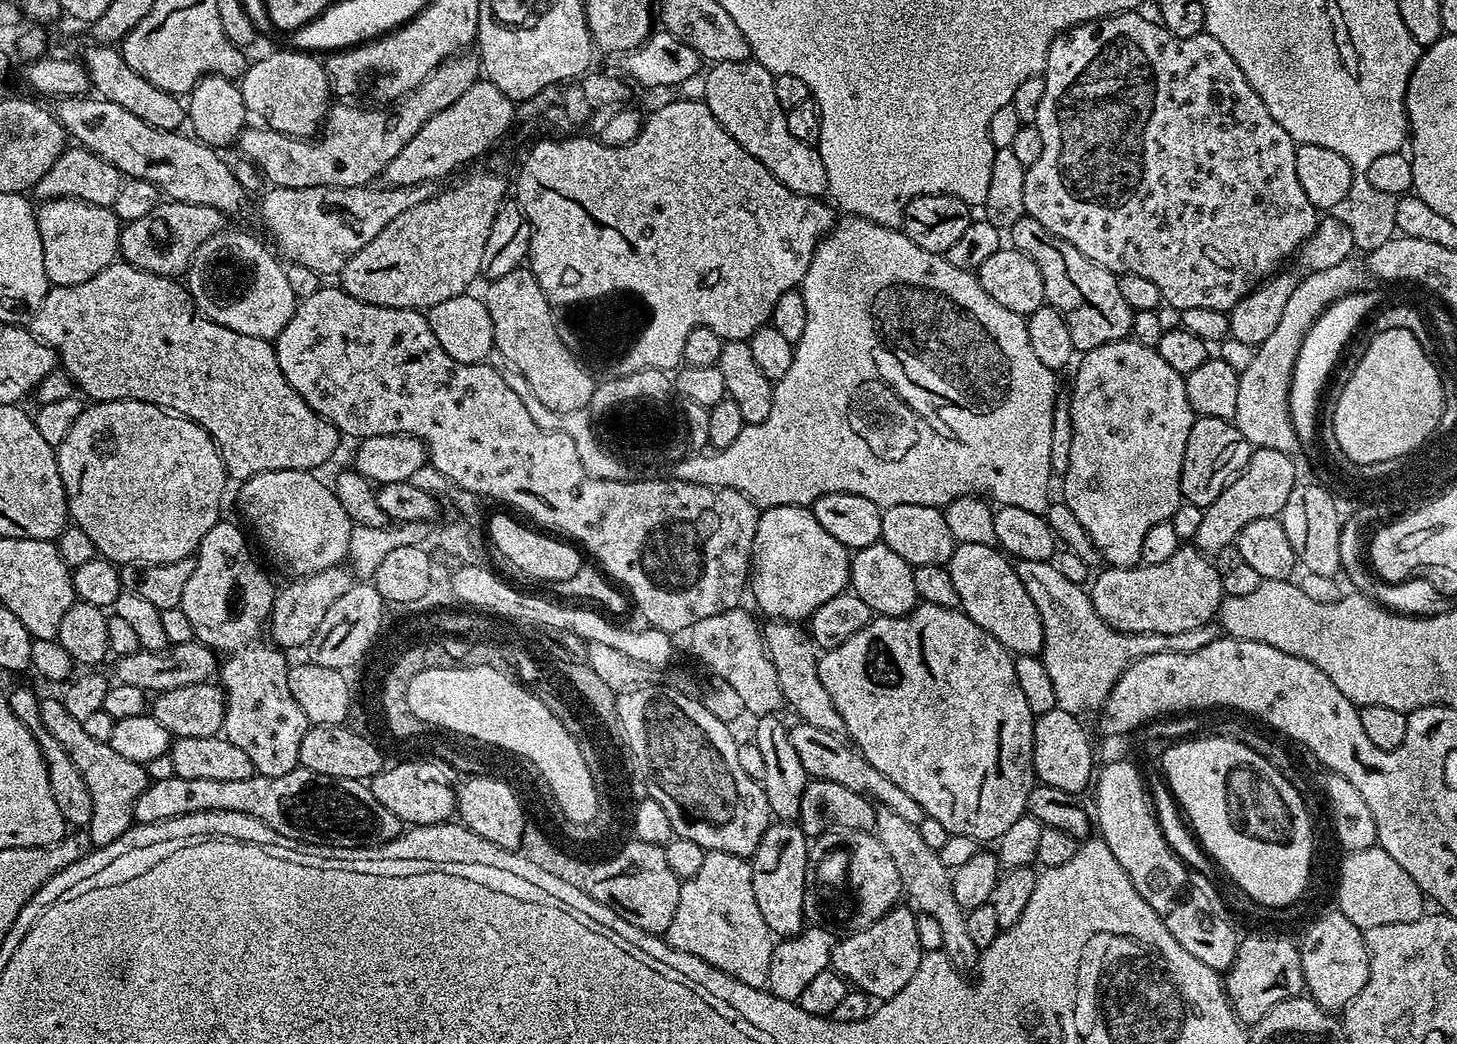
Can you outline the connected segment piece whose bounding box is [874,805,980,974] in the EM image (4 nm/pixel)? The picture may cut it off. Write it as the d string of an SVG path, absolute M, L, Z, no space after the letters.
M877 805L874 834L893 859L899 877L902 878L903 893L907 899L909 896L913 901L910 902L919 913L926 913L930 918L937 919L942 933L941 951L944 951L947 960L961 974L975 973L979 967L980 950L967 933L967 913L955 901L951 873L943 866L939 853L930 850L930 846L923 841L917 825L903 821L888 807Z

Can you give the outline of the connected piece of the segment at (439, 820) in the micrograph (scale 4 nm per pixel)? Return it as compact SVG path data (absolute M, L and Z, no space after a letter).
M404 760L401 764L385 767L384 771L379 772L377 776L373 776L370 781L370 787L374 798L378 798L378 802L382 802L382 806L386 806L386 810L390 810L390 814L394 814L401 822L408 826L418 824L443 824L453 819L456 812L456 793L457 789L454 785L457 783L457 773L453 766L440 760Z

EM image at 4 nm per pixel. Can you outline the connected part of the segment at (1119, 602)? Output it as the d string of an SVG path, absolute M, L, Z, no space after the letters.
M1181 546L1166 562L1141 563L1135 568L1101 567L1090 584L1094 610L1115 632L1129 632L1134 636L1182 634L1212 624L1225 592L1221 570L1208 560L1211 559L1199 548Z

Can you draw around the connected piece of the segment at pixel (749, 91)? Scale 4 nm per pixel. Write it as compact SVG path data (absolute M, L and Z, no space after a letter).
M751 59L711 65L706 72L706 94L703 101L714 114L714 118L718 118L720 125L732 135L734 142L738 142L738 146L742 146L742 150L746 150L751 156L756 156L758 162L762 162L766 170L770 170L770 174L778 178L778 182L800 196L820 198L827 193L826 166L822 166L819 151L806 142L798 142L798 138L790 134L788 113L778 102L778 98L774 98L774 77L762 65Z

